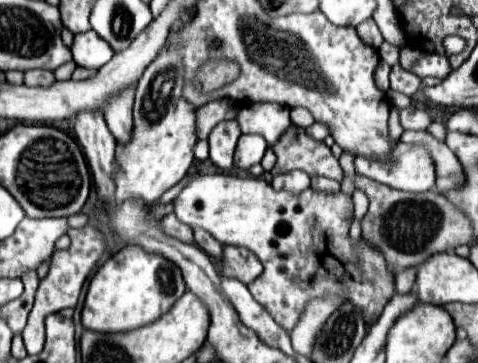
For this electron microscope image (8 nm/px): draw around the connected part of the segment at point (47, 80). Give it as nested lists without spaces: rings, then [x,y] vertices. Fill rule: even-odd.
[[[30,70],[24,74],[26,86],[52,86],[54,82],[56,82],[56,78],[50,70]]]

